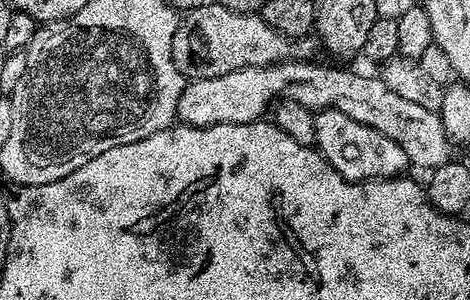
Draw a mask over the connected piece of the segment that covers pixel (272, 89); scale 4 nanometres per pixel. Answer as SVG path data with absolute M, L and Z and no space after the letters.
M289 59L285 63L270 63L268 67L246 67L233 73L225 73L225 77L212 79L193 79L184 86L181 97L177 101L175 114L180 124L188 127L212 127L218 123L254 123L262 120L268 114L269 108L281 99L292 99L297 104L307 107L312 113L324 109L341 111L353 117L353 121L361 121L361 125L369 125L385 137L397 141L401 149L405 149L408 164L426 169L434 169L452 158L453 144L448 139L443 122L439 120L438 111L424 109L413 101L405 101L401 93L389 89L382 77L375 79L371 75L358 75L355 71L342 71L339 67L326 67L325 64L315 64L306 59Z

